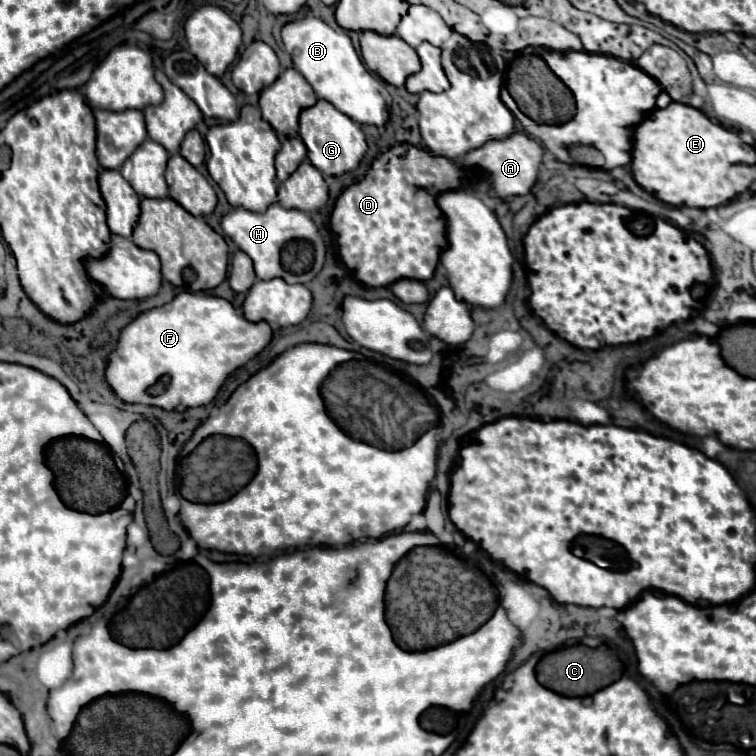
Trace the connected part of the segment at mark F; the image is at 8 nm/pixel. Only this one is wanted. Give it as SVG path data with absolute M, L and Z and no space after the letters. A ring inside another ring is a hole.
M180 292L178 296L172 298L172 302L138 314L136 320L132 320L120 330L118 344L108 354L104 378L108 386L114 390L114 394L128 404L146 404L146 406L158 406L164 410L182 412L186 408L210 404L216 398L224 380L236 368L244 366L250 358L254 358L270 342L270 338L272 338L272 330L266 322L252 324L244 320L244 316L238 314L228 300L210 294ZM162 376L170 378L166 390L160 396L146 394L146 388L152 386Z

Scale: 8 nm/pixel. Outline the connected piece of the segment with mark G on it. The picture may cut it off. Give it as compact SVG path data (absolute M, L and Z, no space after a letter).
M318 100L314 106L302 110L300 114L300 138L308 148L308 160L322 172L330 176L340 176L344 172L354 170L362 156L366 154L364 132L356 122L352 122L346 114L336 110L330 102Z

